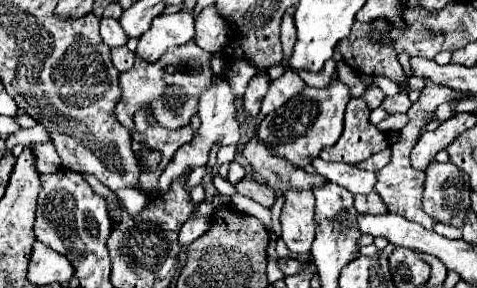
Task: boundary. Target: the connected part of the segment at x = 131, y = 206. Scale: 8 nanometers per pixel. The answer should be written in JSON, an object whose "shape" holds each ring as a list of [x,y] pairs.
{"shape":[[[130,187],[130,189],[118,189],[118,191],[115,191],[114,193],[118,195],[118,199],[124,203],[126,211],[128,211],[130,215],[140,213],[140,211],[146,207],[146,201],[150,201],[150,195],[138,191],[136,187]]]}

